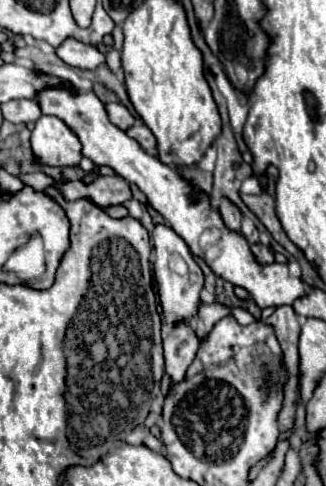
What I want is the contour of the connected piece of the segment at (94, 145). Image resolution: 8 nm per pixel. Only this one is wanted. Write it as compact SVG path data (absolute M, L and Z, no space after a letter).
M62 83L58 87L44 87L36 93L34 101L40 105L42 115L56 115L62 119L80 139L82 155L88 157L94 165L108 165L118 175L122 175L128 183L136 183L148 197L150 205L172 225L172 229L186 241L190 251L202 257L208 267L230 281L232 285L244 287L260 309L266 307L282 307L292 305L296 299L306 295L304 281L300 277L292 277L288 265L272 263L260 265L254 261L254 255L246 243L246 239L238 233L232 233L222 223L220 215L212 211L208 197L200 197L198 203L190 199L188 183L168 165L160 163L158 157L148 155L134 139L130 139L122 129L110 123L104 103L92 91L84 91L72 83Z

